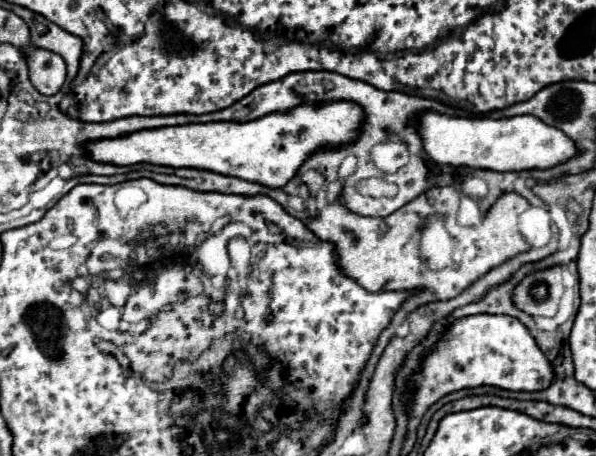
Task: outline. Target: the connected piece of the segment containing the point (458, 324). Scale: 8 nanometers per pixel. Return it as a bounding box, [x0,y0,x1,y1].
[410,314,554,422]

